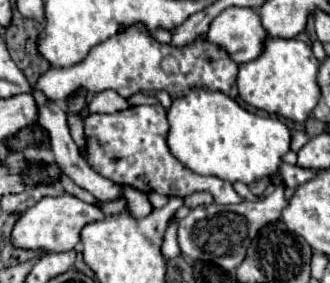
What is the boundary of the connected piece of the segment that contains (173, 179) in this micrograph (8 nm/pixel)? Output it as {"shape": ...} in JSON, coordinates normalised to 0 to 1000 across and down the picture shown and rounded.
{"shape":[[[394,375],[352,403],[267,403],[255,417],[261,530],[242,544],[279,601],[333,629],[352,650],[400,657],[436,686],[479,678],[491,693],[576,693],[588,678],[636,678],[655,721],[721,721],[733,700],[709,678],[697,643],[661,622],[606,622],[552,587],[509,523],[509,417],[503,389],[473,375]]]}

